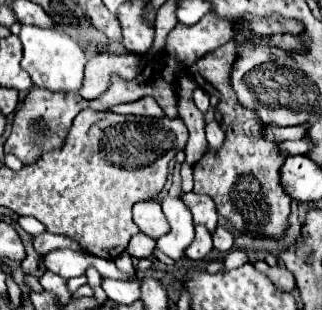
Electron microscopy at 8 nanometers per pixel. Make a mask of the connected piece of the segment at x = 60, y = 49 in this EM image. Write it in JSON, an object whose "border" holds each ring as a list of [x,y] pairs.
{"border":[[[21,26],[19,38],[23,42],[21,66],[29,72],[35,86],[53,92],[79,92],[79,88],[83,86],[83,70],[87,64],[87,56],[73,38],[69,38],[65,32],[35,26]]]}

